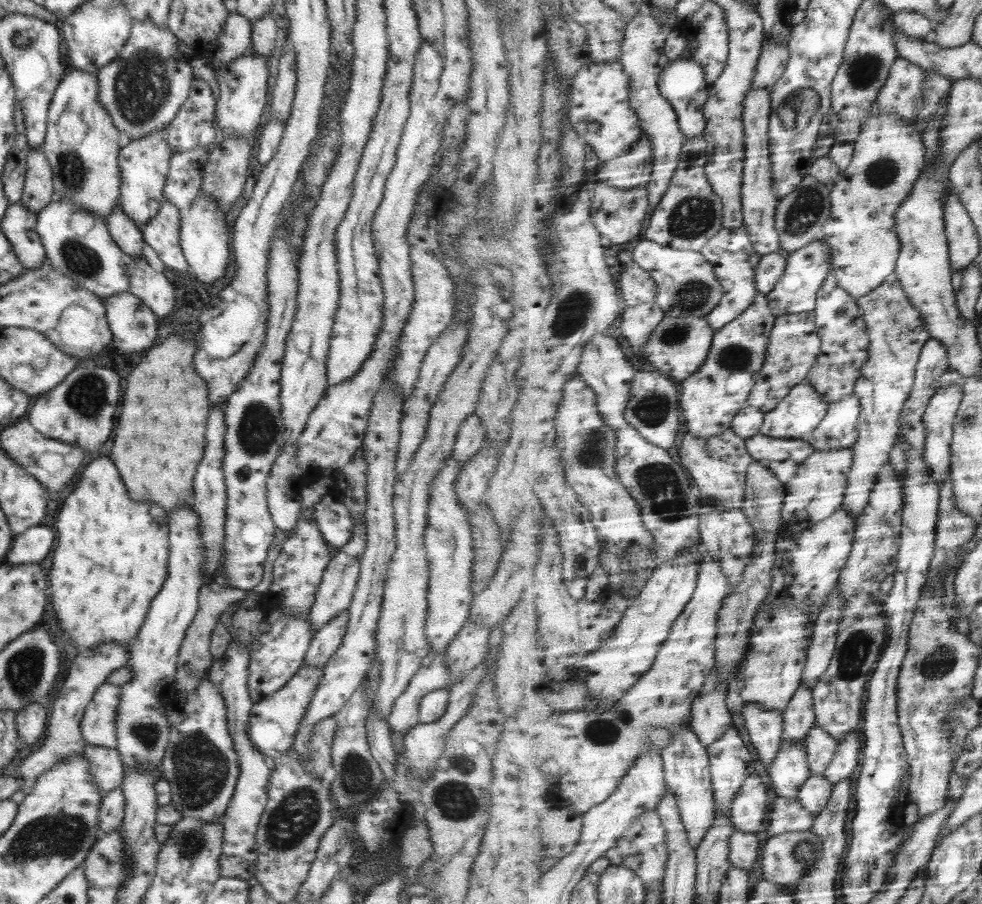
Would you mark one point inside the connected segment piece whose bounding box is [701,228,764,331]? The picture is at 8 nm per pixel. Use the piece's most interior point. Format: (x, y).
(736, 260)

